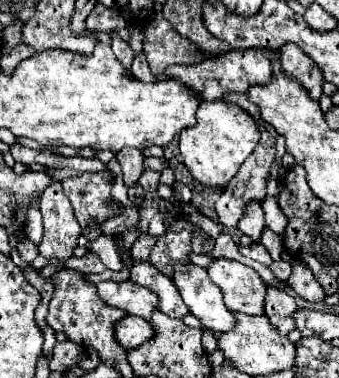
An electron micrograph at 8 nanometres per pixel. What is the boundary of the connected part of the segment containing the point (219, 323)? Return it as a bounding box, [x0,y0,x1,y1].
[173,264,237,334]

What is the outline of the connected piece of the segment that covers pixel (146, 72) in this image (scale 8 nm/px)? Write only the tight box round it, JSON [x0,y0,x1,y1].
[131,50,155,82]

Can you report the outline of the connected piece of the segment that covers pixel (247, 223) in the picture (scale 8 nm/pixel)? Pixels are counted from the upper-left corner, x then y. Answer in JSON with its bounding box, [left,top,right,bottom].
[237,202,265,242]

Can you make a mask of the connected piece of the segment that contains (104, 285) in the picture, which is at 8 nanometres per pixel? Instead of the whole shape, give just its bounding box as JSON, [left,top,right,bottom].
[97,282,157,318]

